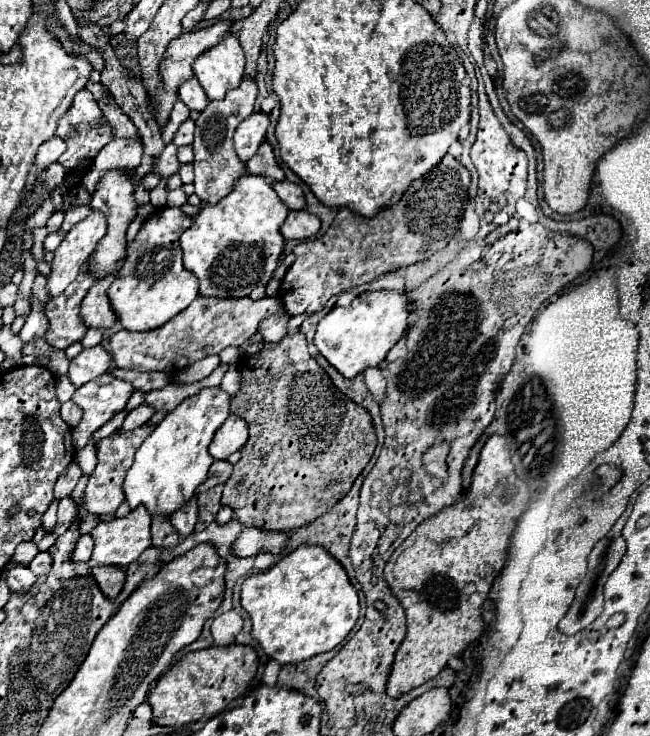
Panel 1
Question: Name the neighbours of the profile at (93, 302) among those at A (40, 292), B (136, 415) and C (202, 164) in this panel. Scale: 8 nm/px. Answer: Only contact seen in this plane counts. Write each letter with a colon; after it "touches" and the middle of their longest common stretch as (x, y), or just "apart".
A: apart
B: apart
C: apart

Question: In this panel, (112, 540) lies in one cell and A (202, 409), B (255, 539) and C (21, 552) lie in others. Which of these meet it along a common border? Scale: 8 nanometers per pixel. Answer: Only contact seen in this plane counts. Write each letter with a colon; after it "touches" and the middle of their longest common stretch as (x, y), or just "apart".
A: touches (144, 506)
B: apart
C: apart

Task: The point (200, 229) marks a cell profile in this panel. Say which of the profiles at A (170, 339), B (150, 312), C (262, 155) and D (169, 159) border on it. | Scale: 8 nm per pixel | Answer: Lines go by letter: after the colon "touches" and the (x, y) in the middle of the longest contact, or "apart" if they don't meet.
A: touches (223, 297)
B: touches (182, 257)
C: touches (259, 174)
D: apart

